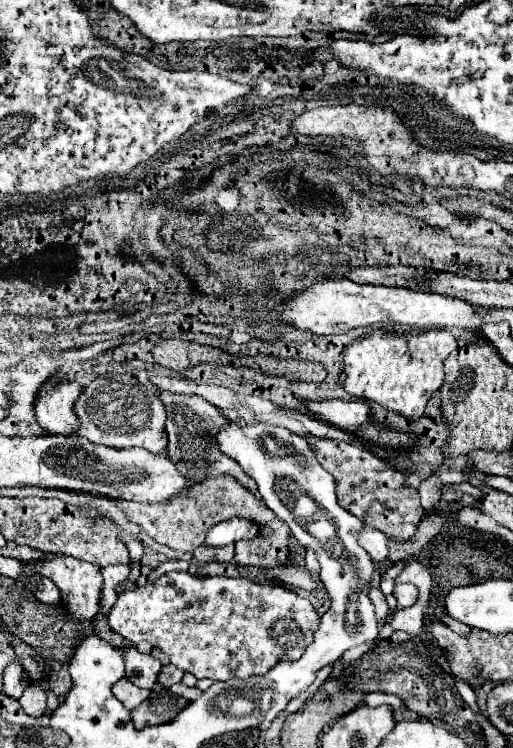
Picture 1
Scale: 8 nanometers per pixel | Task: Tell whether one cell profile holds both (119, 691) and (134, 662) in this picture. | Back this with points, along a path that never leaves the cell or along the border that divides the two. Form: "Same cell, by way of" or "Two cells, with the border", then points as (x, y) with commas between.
Two cells, with the border (126, 677), (127, 679), (129, 679), (129, 681), (132, 681), (137, 687), (142, 687), (151, 690)

